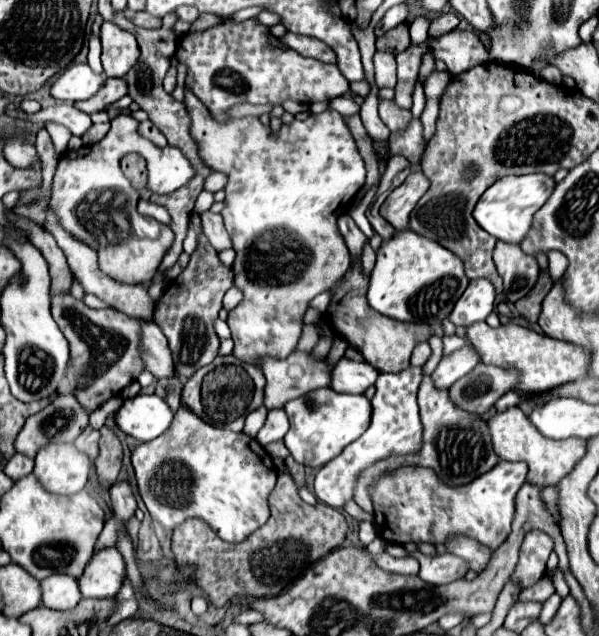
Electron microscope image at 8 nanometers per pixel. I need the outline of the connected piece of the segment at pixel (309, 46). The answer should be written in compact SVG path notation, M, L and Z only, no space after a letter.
M289 32L285 38L281 38L289 48L297 50L299 54L307 56L307 58L315 58L315 60L323 60L327 64L337 64L337 54L321 40L311 38L311 36L303 36L303 34L293 34Z

